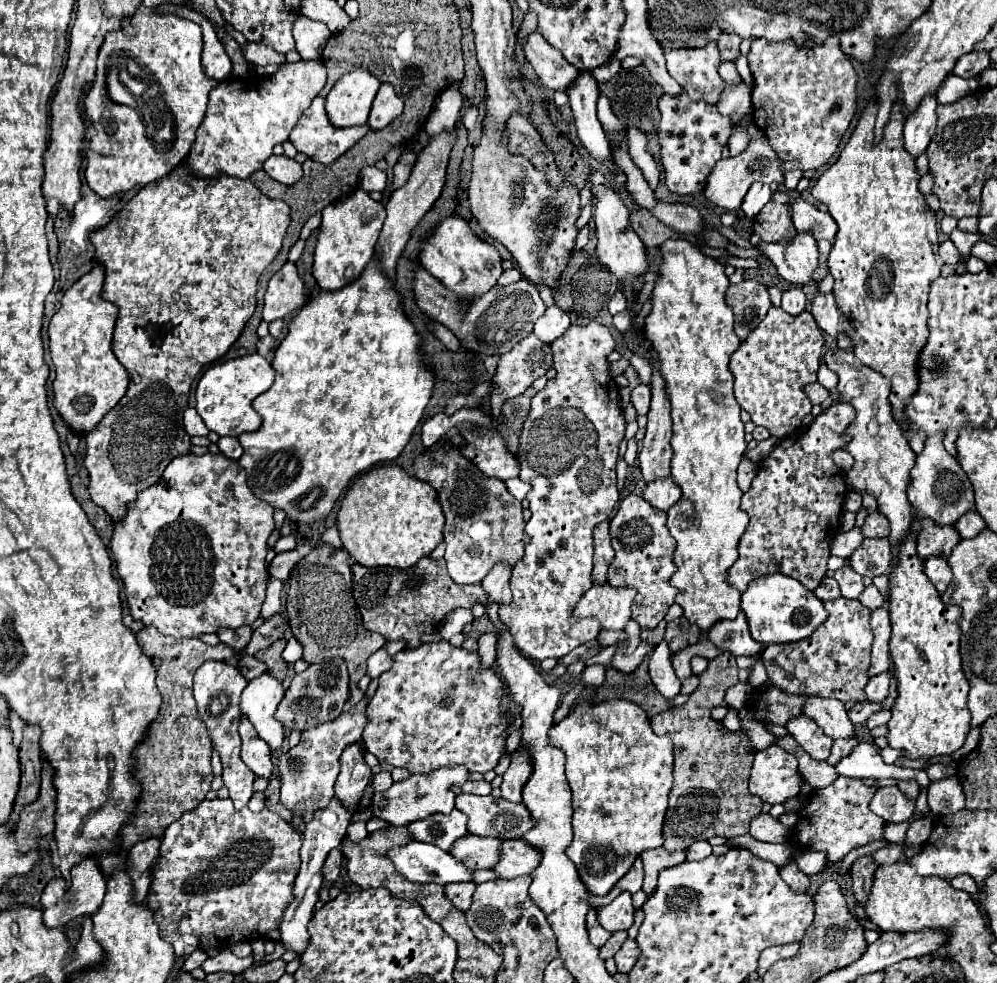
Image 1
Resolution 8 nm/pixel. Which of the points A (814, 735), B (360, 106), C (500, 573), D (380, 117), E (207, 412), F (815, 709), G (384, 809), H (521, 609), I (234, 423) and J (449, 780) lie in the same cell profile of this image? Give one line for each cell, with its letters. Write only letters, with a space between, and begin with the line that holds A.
A
B
C
D
E I
F
G J
H

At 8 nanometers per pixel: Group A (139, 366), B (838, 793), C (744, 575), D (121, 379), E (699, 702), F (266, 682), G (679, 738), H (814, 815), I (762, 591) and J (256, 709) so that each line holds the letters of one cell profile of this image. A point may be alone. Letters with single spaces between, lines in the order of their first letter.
A
B H
C
D
E G
F J
I

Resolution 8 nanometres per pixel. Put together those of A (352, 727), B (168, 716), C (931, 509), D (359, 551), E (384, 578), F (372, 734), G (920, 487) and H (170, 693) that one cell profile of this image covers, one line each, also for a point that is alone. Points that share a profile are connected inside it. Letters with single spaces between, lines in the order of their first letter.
A
B H
C G
D
E
F

